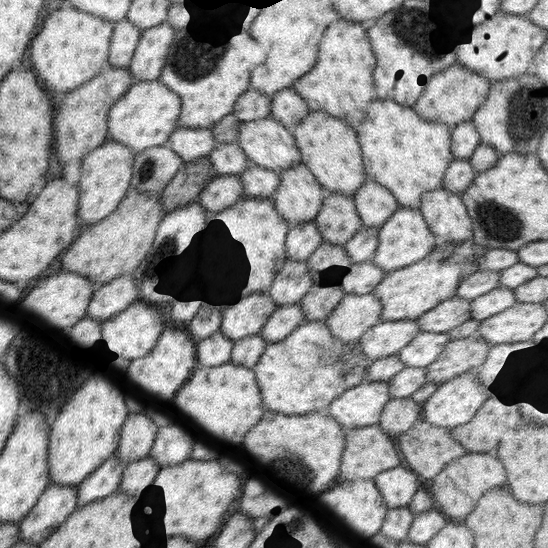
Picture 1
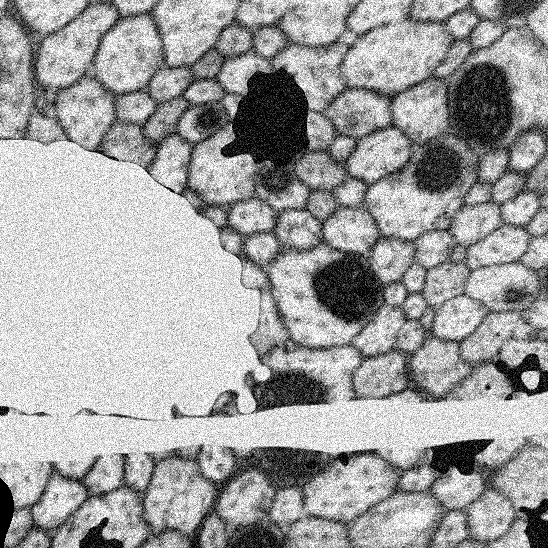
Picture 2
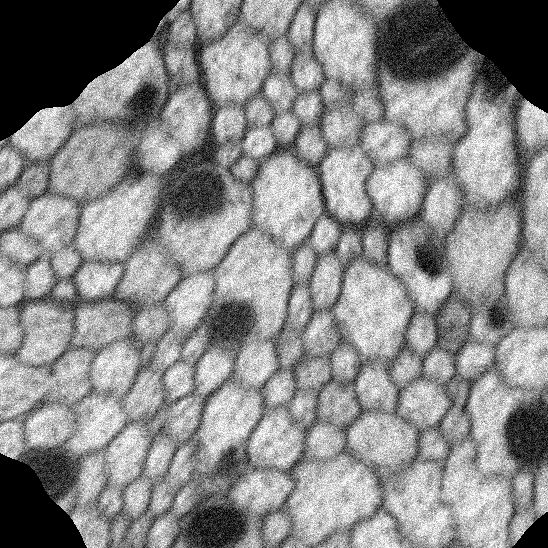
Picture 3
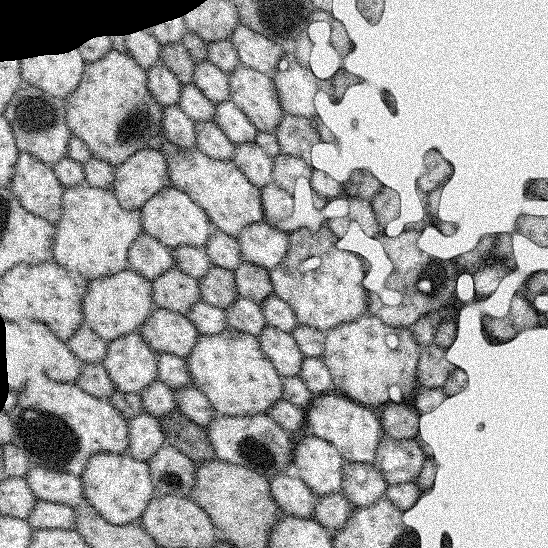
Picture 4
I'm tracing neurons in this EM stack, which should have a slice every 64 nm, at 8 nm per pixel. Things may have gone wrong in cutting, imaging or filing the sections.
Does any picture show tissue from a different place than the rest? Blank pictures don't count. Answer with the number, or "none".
none

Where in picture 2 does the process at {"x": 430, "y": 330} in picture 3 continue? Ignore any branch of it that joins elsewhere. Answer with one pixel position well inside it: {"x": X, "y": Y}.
{"x": 200, "y": 121}

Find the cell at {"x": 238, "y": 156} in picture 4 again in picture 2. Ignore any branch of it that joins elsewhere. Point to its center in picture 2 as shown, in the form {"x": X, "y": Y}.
{"x": 434, "y": 247}

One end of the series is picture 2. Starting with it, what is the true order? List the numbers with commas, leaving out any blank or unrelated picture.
2, 3, 1, 4

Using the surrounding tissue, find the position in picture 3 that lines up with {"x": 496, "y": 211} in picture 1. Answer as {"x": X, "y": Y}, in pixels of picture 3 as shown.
{"x": 226, "y": 533}

